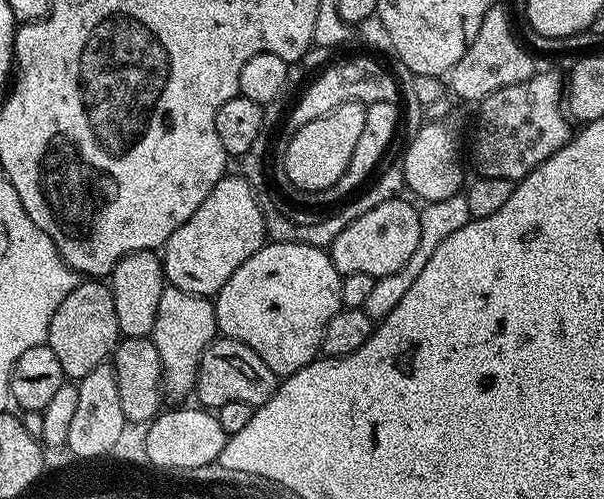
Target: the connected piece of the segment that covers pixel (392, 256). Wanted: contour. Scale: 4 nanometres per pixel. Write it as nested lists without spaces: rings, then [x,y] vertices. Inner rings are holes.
[[[395,198],[388,202],[380,202],[380,206],[368,210],[361,218],[356,218],[356,222],[351,222],[336,234],[336,238],[329,246],[330,261],[336,266],[340,275],[348,274],[372,274],[375,278],[396,274],[408,258],[416,251],[416,246],[420,246],[420,218],[419,209],[413,208],[408,201],[403,198]]]

